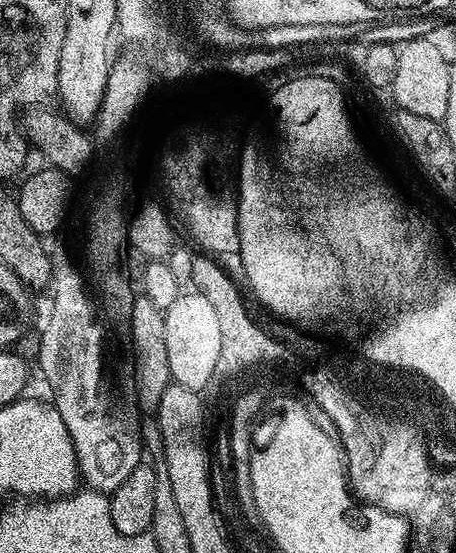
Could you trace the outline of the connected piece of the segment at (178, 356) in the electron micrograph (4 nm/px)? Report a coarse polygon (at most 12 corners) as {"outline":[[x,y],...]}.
{"outline":[[183,292],[166,310],[173,381],[202,392],[220,353],[212,300]]}

